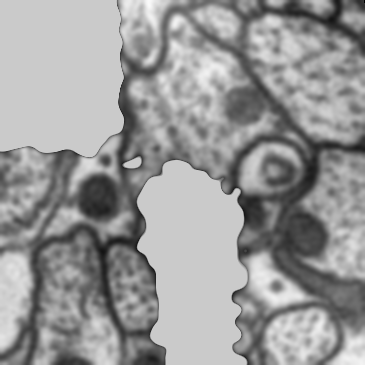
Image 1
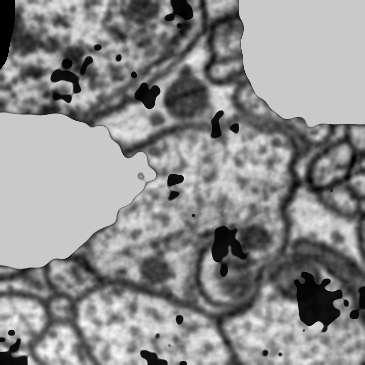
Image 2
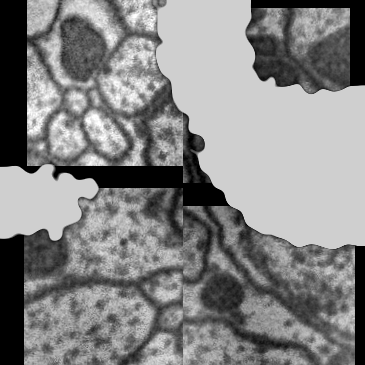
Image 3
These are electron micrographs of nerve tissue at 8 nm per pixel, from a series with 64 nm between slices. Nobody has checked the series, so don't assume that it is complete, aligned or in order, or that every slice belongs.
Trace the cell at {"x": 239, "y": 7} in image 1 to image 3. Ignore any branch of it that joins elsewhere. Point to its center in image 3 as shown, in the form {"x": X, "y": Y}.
{"x": 172, "y": 319}

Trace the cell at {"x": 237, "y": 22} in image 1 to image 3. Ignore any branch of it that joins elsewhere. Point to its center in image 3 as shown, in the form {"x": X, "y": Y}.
{"x": 163, "y": 289}

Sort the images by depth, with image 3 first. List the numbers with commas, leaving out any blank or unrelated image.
3, 2, 1

